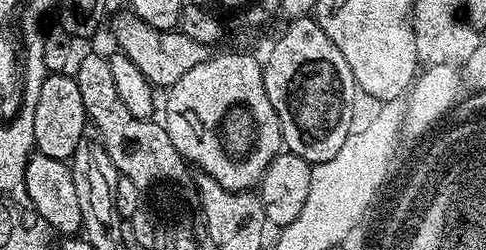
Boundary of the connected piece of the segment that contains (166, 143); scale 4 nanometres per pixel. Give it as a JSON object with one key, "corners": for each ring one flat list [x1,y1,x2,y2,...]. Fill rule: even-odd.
{"corners":[[91,49,73,77,80,85,80,97,84,97,87,120,101,137,104,149,108,149,108,157,112,157,112,165,116,165,119,176,141,189,149,189,153,182,192,178,191,168,176,145,172,145,172,137,168,137,165,126,154,119,132,117,128,105,120,99,116,81,112,78,112,65,105,54,97,55,97,50]]}

